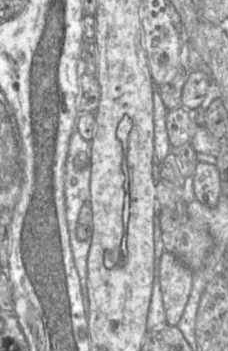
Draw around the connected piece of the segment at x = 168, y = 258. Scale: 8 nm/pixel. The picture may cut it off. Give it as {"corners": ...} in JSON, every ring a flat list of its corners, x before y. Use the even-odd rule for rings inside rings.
{"corners":[[165,251,160,259,159,275,167,324,177,326,192,290,194,272]]}

